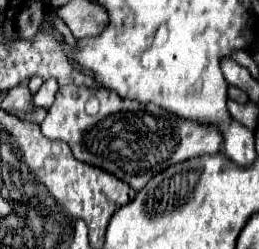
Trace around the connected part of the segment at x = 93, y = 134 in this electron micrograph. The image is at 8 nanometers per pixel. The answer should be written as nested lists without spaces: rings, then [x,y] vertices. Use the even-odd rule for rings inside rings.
[[[61,86],[55,94],[55,102],[47,110],[41,130],[49,140],[67,142],[79,162],[117,176],[137,192],[155,174],[167,170],[175,162],[201,154],[215,154],[223,142],[221,134],[183,136],[183,120],[155,104],[139,104],[135,100],[121,98],[109,88],[85,86]],[[93,96],[99,100],[99,112],[91,116],[85,112],[85,102]]]

